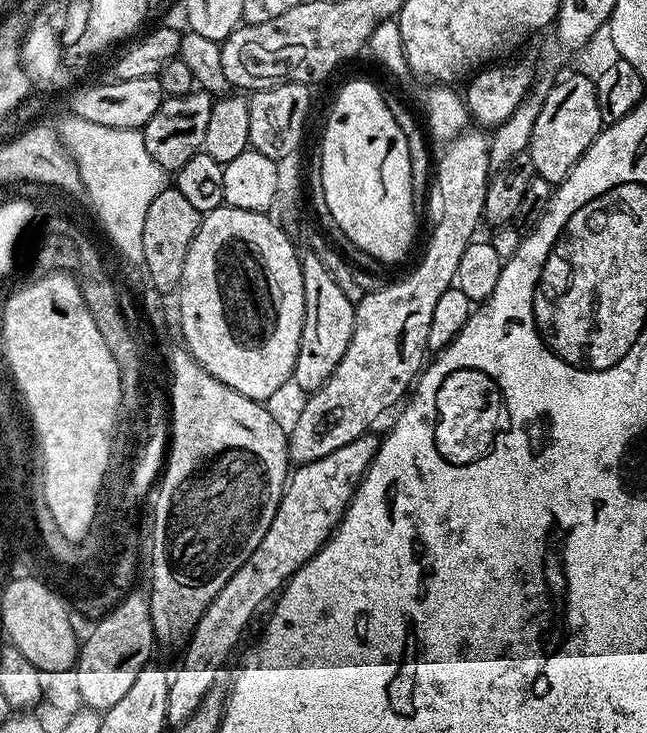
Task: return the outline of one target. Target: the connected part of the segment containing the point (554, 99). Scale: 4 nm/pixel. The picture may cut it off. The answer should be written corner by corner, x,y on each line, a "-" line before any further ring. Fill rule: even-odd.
591,75
568,76
557,84
553,83
544,95
542,110
538,110
538,122
534,122
528,143
527,153
534,162
537,177
545,179
551,186
562,183
603,127
605,123
598,110
596,81

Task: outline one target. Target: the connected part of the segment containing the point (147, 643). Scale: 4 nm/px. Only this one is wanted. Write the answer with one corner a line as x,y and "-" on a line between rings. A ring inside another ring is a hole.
129,594
115,608
103,613
88,637
83,637
78,648
74,669
78,674
83,707
101,714
122,698
134,686
134,678
153,659
152,615
148,609
148,596

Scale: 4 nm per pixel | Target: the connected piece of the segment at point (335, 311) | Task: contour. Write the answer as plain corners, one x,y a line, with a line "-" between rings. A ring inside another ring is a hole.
305,251
301,255
300,269
304,287
304,325
292,379
310,394
322,387
330,374
334,374
338,362
342,362
342,354
346,354
346,346
350,346
354,330
356,305
346,298
346,294
342,294
342,286
338,286
331,270
312,251

